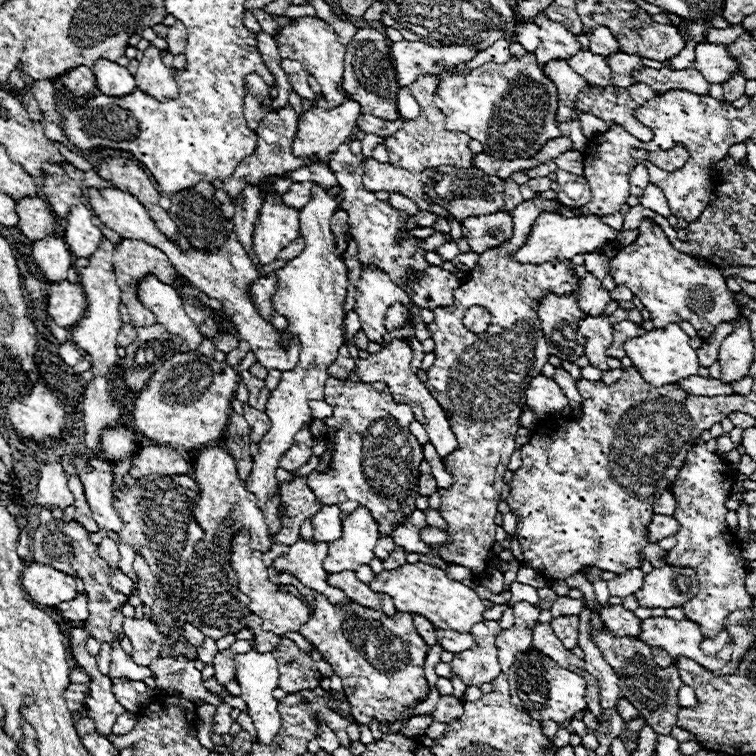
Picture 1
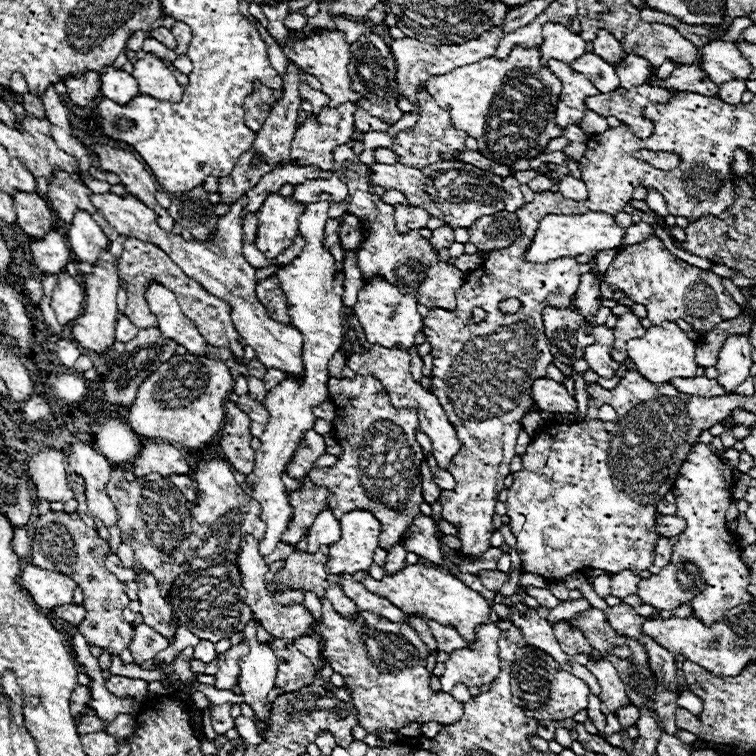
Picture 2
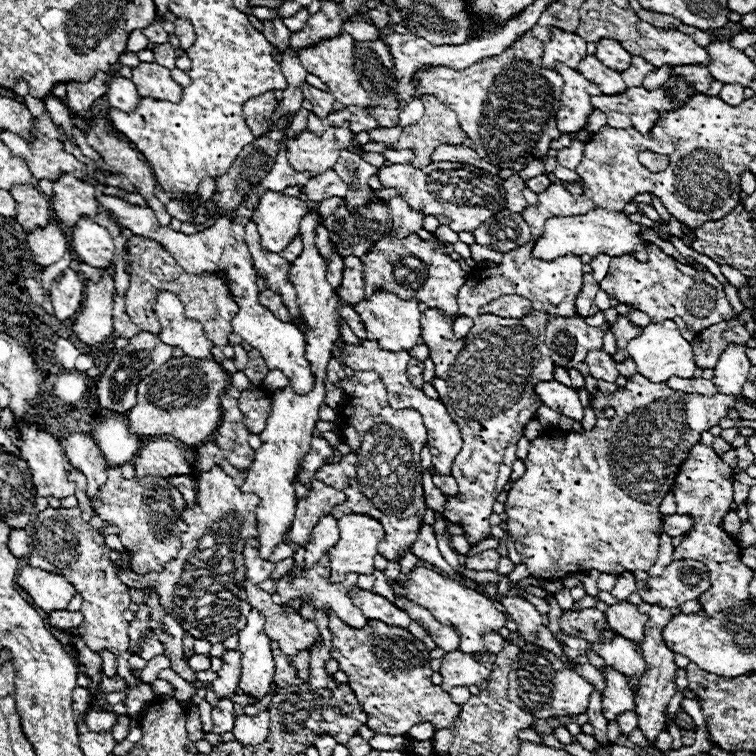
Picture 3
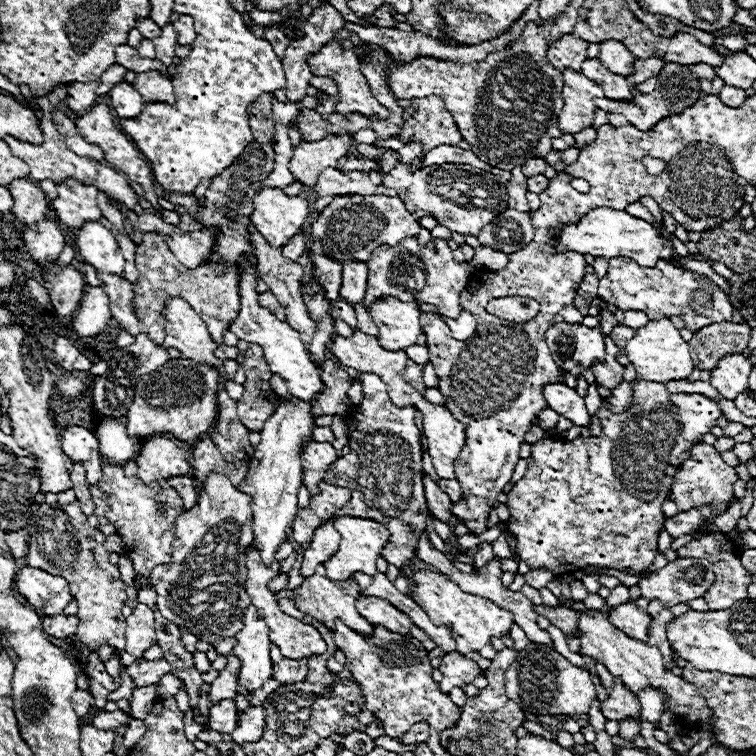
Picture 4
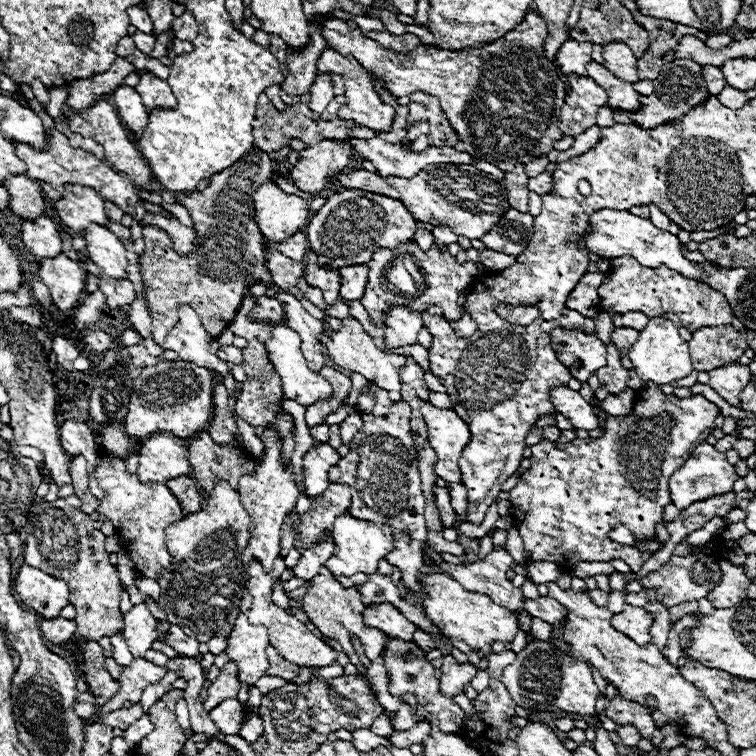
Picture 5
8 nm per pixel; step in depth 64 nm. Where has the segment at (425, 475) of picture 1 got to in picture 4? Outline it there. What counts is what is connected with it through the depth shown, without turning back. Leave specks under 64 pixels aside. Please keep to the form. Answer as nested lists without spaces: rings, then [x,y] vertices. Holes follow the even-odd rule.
[[[426,476],[424,478],[424,490],[426,490],[426,502],[430,506],[430,512],[444,524],[448,524],[452,520],[452,502],[448,498],[446,492],[442,492],[438,488],[438,484]]]

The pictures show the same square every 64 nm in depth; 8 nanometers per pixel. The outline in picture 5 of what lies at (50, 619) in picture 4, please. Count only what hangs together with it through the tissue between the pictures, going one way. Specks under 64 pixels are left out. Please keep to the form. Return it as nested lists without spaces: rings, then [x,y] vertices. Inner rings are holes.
[[[54,618],[54,620],[42,620],[40,622],[40,630],[44,634],[44,638],[50,644],[62,644],[66,640],[70,640],[76,632],[76,622],[74,620],[66,620],[66,618]]]

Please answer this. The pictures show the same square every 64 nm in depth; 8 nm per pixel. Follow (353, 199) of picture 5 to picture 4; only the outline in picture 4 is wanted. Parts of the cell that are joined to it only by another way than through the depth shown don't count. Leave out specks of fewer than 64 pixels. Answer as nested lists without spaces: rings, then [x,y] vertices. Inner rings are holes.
[[[344,194],[334,196],[334,200],[318,214],[312,222],[310,236],[312,240],[322,242],[322,250],[336,262],[360,260],[368,262],[374,248],[388,244],[396,246],[400,240],[416,236],[420,230],[418,220],[404,208],[404,202],[398,196],[362,196],[362,194]]]

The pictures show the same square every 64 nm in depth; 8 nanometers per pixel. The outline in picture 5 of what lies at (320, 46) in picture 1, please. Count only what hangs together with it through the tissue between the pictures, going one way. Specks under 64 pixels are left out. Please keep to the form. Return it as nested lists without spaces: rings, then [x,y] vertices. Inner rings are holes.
[[[326,48],[326,50],[320,54],[316,66],[318,66],[318,70],[330,70],[330,72],[342,76],[344,86],[346,86],[346,100],[348,100],[348,102],[346,102],[346,104],[348,104],[348,110],[344,110],[346,114],[342,114],[344,120],[354,120],[354,122],[358,122],[358,124],[356,124],[358,128],[360,128],[360,126],[366,126],[366,128],[370,128],[372,132],[390,132],[390,130],[392,130],[392,122],[394,122],[396,110],[394,110],[390,104],[384,104],[384,102],[380,100],[380,96],[378,96],[376,90],[374,90],[374,84],[372,84],[370,74],[362,68],[362,64],[360,64],[354,56],[342,56],[342,54],[338,54],[336,50]]]

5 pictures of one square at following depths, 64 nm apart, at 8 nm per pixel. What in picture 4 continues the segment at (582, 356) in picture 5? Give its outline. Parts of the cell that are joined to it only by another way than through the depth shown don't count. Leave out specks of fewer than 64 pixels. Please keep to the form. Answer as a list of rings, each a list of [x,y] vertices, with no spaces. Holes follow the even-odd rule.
[[[560,322],[550,326],[550,330],[546,332],[546,344],[558,366],[579,376],[576,377],[575,390],[585,397],[589,384],[580,374],[586,368],[592,368],[596,362],[604,362],[606,356],[600,328],[586,328],[582,324],[570,326],[566,322]]]

